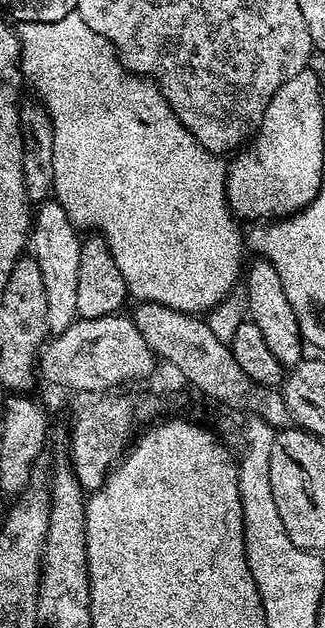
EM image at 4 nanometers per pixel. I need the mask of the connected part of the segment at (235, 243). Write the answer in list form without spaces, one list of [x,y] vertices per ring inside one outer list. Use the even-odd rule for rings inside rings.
[[[70,16],[63,20],[51,20],[40,24],[21,24],[16,27],[17,43],[21,46],[19,65],[27,86],[34,90],[36,97],[45,105],[53,121],[55,138],[55,200],[63,204],[67,216],[78,228],[97,226],[96,233],[105,239],[105,245],[112,250],[115,264],[121,266],[123,280],[127,283],[130,295],[137,300],[152,300],[164,306],[175,306],[185,314],[200,315],[215,306],[218,300],[226,297],[225,290],[233,284],[233,266],[239,262],[239,250],[243,248],[243,230],[235,223],[235,215],[227,208],[225,200],[226,163],[219,160],[218,155],[210,154],[207,148],[194,143],[191,132],[170,111],[167,100],[161,97],[152,81],[139,74],[123,72],[121,62],[114,55],[113,45],[105,41],[103,36],[95,32],[95,28],[87,28],[87,24],[79,16]]]

